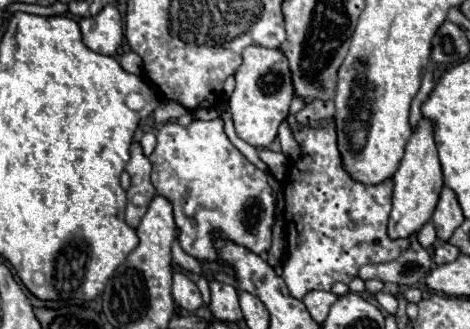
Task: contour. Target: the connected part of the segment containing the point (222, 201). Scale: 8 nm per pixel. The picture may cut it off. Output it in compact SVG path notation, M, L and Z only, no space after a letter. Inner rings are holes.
M221 119L193 121L189 127L183 127L175 121L165 123L157 131L157 147L149 155L149 161L153 163L153 187L161 197L169 199L169 203L173 205L175 225L179 227L179 245L185 253L193 255L195 259L217 261L219 255L215 249L215 239L237 243L257 255L265 253L271 247L271 227L275 221L273 189L267 181L267 175L261 169L257 169L251 161L247 161L245 155L241 155L241 151L237 151L227 139Z

